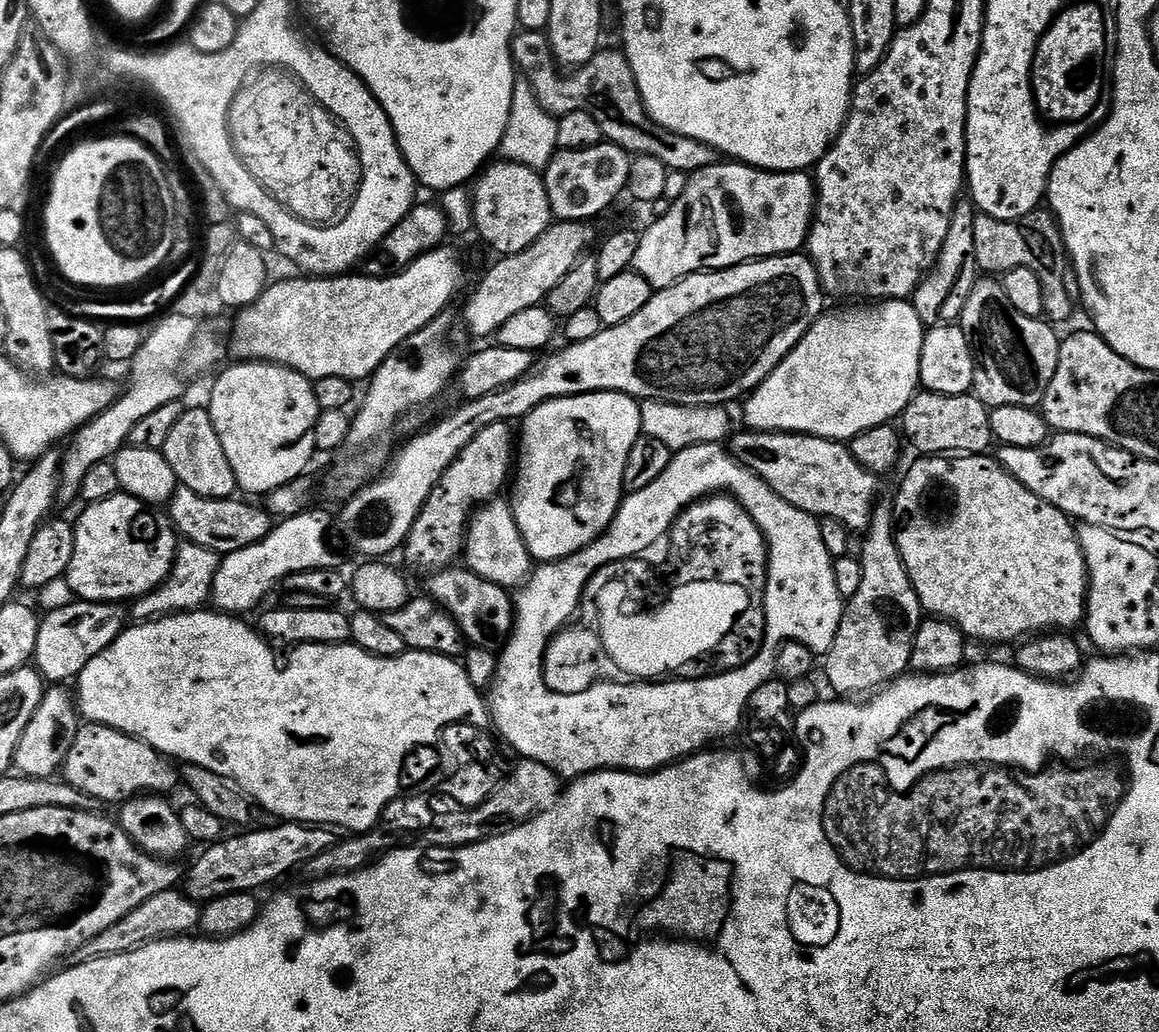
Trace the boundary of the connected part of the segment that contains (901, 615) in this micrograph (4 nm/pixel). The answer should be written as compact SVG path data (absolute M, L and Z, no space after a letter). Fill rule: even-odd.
M880 506L873 511L862 541L856 593L847 597L834 646L830 646L823 657L824 676L829 686L836 691L833 693L844 698L875 693L905 675L910 668L915 635L922 621L920 599L896 545L891 507Z

